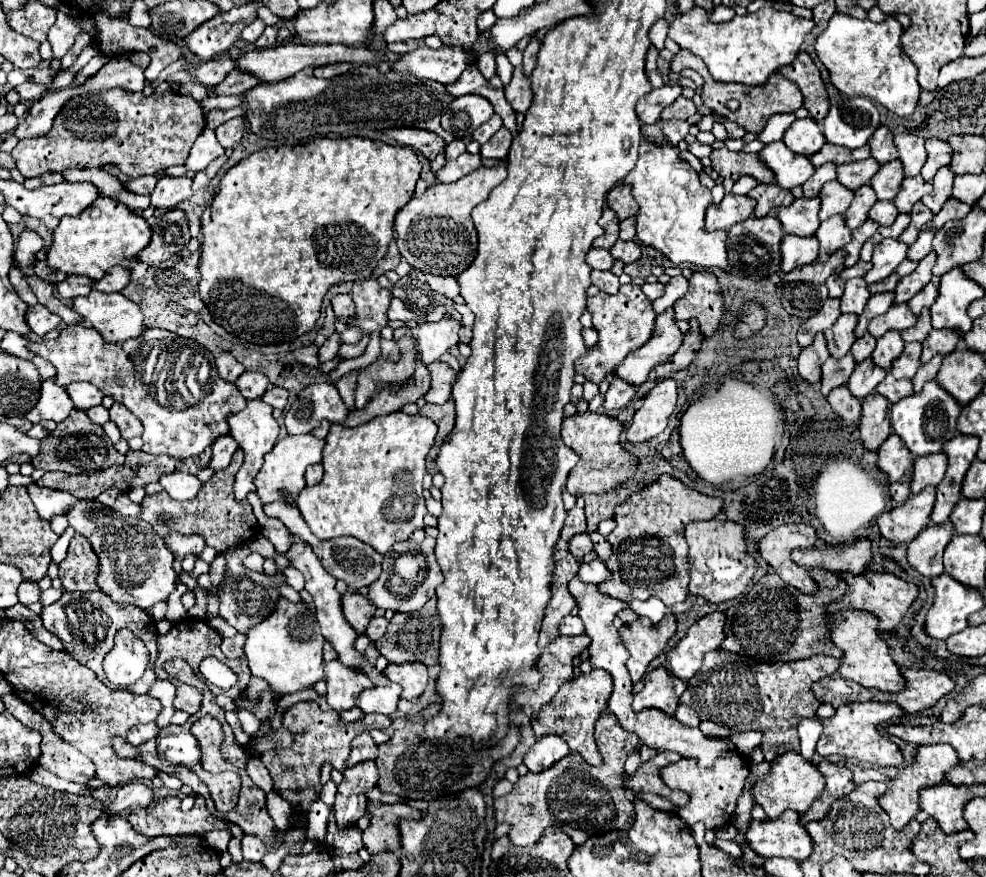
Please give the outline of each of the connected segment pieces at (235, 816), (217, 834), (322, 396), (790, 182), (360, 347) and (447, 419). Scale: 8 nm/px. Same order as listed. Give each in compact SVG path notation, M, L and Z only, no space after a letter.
M234 770L242 778L242 792L238 806L230 812L218 812L216 816L220 820L228 820L236 826L240 826L246 834L258 836L268 852L274 850L274 822L266 810L266 793L262 792L246 774L246 770Z
M214 830L214 832L206 832L206 836L202 836L202 838L210 848L214 848L218 852L226 852L226 846L228 846L232 834L228 830Z
M330 382L306 386L286 412L288 434L310 434L322 420L344 422L348 408Z
M782 140L766 144L758 152L758 156L764 162L764 166L768 166L774 172L776 184L788 190L794 186L802 186L814 174L814 166L810 164L810 160L788 150L788 146Z
M364 334L358 344L342 344L337 356L343 360L347 360L362 355L369 343L370 336L370 334Z
M448 400L444 406L434 406L434 404L424 404L420 408L420 414L426 418L432 418L438 424L438 430L452 430L454 428L454 402Z

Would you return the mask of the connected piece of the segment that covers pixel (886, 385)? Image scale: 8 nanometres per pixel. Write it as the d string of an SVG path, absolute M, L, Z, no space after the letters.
M888 372L886 378L878 384L876 392L878 392L880 396L884 396L888 402L896 404L898 400L902 400L902 398L906 398L906 396L912 394L912 382L910 382L910 380L896 380L896 378Z

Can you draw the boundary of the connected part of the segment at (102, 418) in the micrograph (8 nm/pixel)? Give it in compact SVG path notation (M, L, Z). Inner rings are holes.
M102 404L86 410L86 416L88 416L94 424L100 424L100 426L104 426L104 424L108 422L108 410L106 410Z

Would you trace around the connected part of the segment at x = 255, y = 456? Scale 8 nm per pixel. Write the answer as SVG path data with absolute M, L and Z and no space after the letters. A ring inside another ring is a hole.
M250 400L248 406L246 406L242 412L232 414L232 416L228 418L228 424L230 424L230 430L232 430L230 434L234 436L234 440L238 442L238 446L240 446L240 448L244 450L244 454L246 454L244 464L242 464L242 468L238 470L236 482L234 482L234 496L236 496L238 502L244 502L250 492L256 492L252 480L254 480L256 472L260 470L262 462L264 462L264 460L262 460L264 454L268 454L268 452L274 448L276 438L278 438L278 432L280 432L280 426L278 426L278 422L276 422L274 416L272 416L272 408L270 408L268 404L264 404L262 400Z

